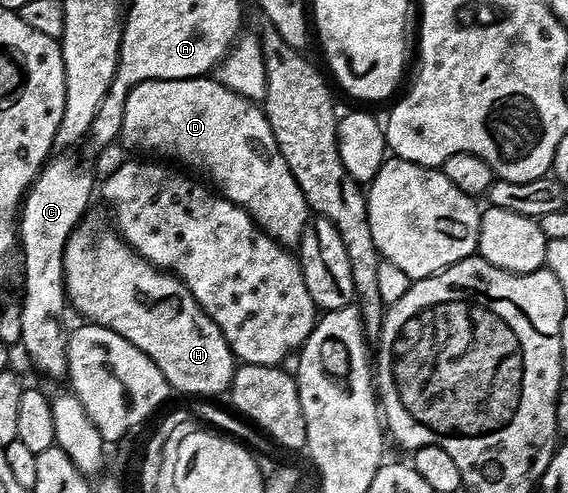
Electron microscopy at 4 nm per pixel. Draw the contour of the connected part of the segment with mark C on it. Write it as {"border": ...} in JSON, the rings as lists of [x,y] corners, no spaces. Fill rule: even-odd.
{"border":[[[56,156],[47,159],[33,184],[27,188],[17,217],[22,278],[20,348],[26,351],[36,371],[54,380],[66,376],[68,332],[62,329],[62,315],[68,312],[68,301],[62,254],[71,232],[85,217],[82,215],[90,204],[90,195],[96,192],[93,171],[87,165],[85,168],[74,156]]]}

